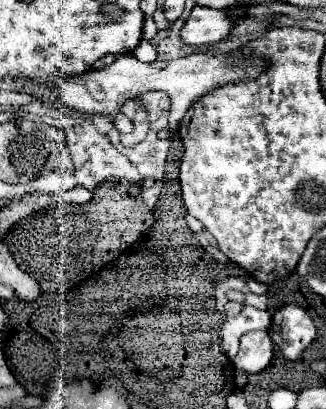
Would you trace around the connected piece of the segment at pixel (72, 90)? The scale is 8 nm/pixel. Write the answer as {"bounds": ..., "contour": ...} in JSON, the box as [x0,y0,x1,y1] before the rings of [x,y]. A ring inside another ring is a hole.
{"bounds":[59,52,267,132],"contour":[[[229,52],[225,54],[191,54],[187,58],[179,58],[179,60],[169,60],[169,62],[153,62],[153,64],[143,64],[139,62],[133,54],[121,54],[117,56],[117,60],[101,70],[89,70],[83,72],[79,76],[71,76],[69,80],[65,80],[59,86],[59,96],[77,112],[83,114],[95,114],[95,112],[109,112],[111,114],[111,122],[115,124],[115,128],[119,132],[133,132],[133,122],[125,118],[119,108],[125,100],[129,98],[137,98],[139,94],[145,94],[149,90],[163,90],[167,94],[171,94],[171,109],[169,112],[169,127],[178,129],[187,108],[197,102],[201,96],[205,96],[207,92],[225,86],[225,84],[233,84],[239,80],[249,80],[249,78],[257,78],[261,76],[261,72],[265,72],[267,68],[267,60],[259,58],[259,56],[249,56],[249,54],[241,54],[237,58],[231,58]]]}

